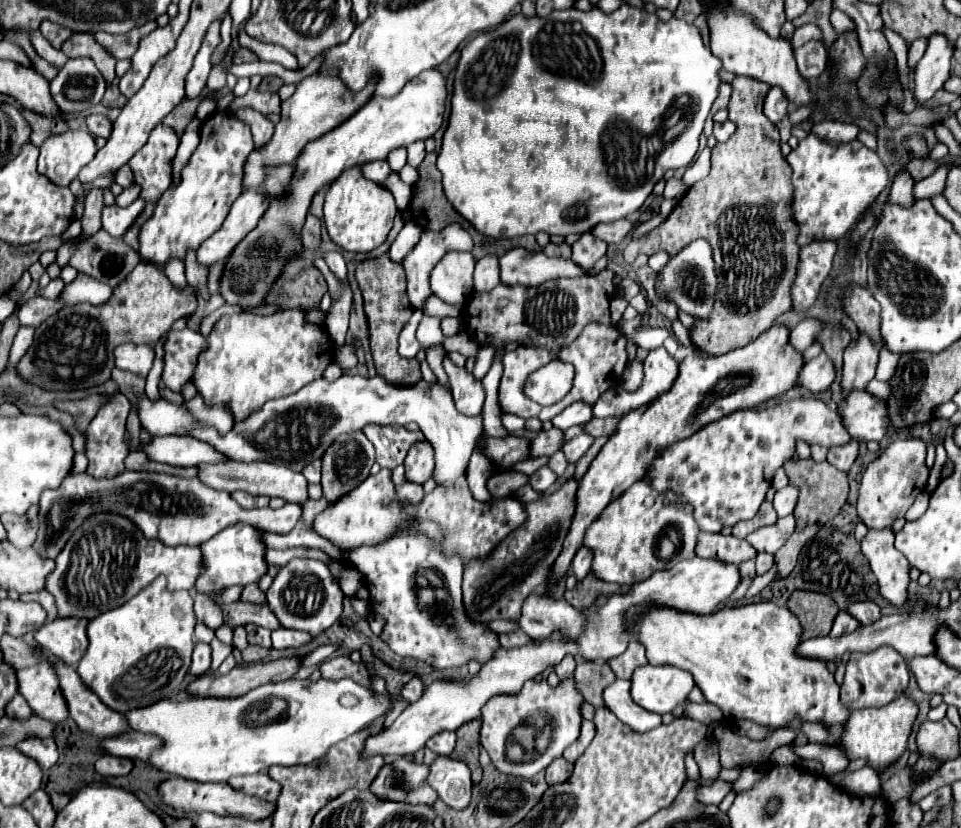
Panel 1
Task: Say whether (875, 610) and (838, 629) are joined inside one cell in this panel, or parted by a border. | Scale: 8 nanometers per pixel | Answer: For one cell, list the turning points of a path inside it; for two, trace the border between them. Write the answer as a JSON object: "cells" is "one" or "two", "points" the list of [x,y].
{"cells":"two","points":[[846,610],[851,615],[853,615],[853,617],[855,617],[855,619],[857,619],[857,621],[861,623],[861,625]]}

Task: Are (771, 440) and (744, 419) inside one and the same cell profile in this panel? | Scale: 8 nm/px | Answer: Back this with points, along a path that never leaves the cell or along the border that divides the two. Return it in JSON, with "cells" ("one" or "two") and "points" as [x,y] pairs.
{"cells":"one","points":[[761,425]]}

